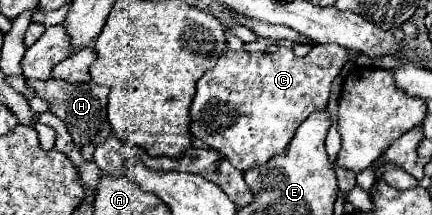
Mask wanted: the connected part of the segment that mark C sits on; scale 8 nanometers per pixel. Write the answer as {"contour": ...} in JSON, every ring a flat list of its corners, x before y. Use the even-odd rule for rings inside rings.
{"contour":[[336,43,314,45,306,57,296,57,288,47,280,47,276,53,226,49,216,67,196,83,190,129,194,137,224,153,240,171,264,165,270,157,286,153,306,115,326,109,328,85,346,61,346,49]]}

